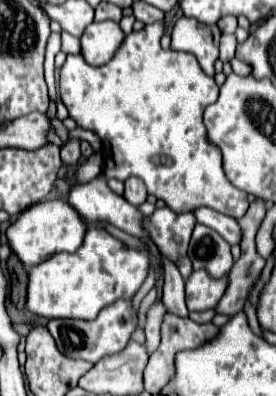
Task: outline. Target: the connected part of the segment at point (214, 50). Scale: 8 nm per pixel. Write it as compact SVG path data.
M182 16L172 30L172 50L194 54L202 70L210 76L214 76L214 62L218 60L218 40L218 26L206 26L186 16Z

